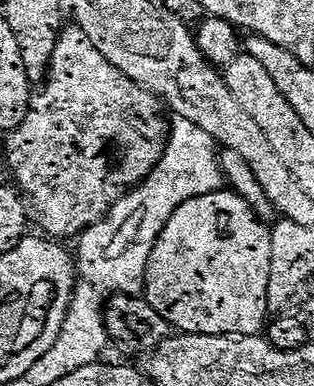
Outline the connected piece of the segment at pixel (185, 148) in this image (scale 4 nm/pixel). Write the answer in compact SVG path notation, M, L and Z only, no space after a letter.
M181 118L175 121L174 129L168 132L164 158L158 164L157 170L150 175L150 188L146 188L146 196L142 196L142 200L146 200L146 224L142 224L142 228L150 228L150 224L158 224L158 220L167 224L171 214L179 206L196 198L200 192L194 182L195 176L206 180L205 191L221 192L224 188L219 145L215 144L208 134L204 134L200 126Z

